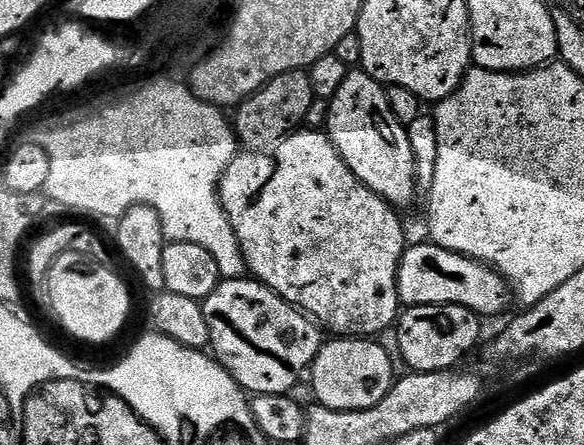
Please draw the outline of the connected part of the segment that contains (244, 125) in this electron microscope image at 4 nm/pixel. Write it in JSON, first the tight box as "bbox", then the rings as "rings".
{"bbox":[234,70,315,152],"rings":[[[306,70],[290,71],[271,79],[257,93],[243,100],[234,108],[235,138],[248,151],[270,152],[275,144],[286,139],[306,120],[309,105],[315,100],[310,74]]]}

